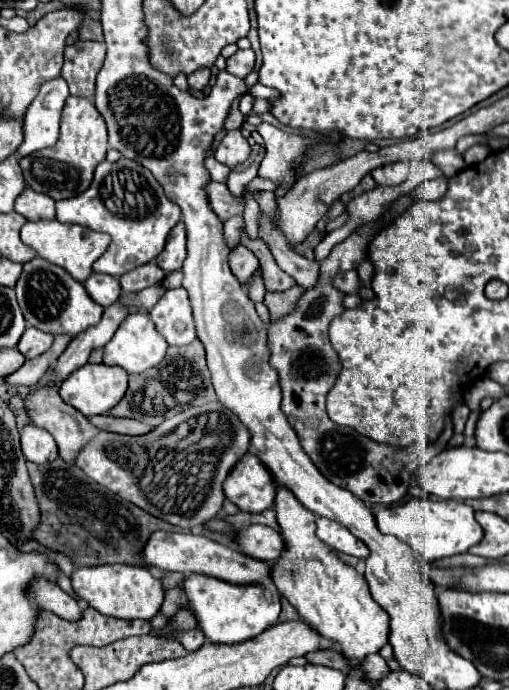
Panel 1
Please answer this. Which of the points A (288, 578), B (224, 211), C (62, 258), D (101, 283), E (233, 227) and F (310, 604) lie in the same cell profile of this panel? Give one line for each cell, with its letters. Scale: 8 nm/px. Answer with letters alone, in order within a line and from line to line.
A F
B
C
D
E

